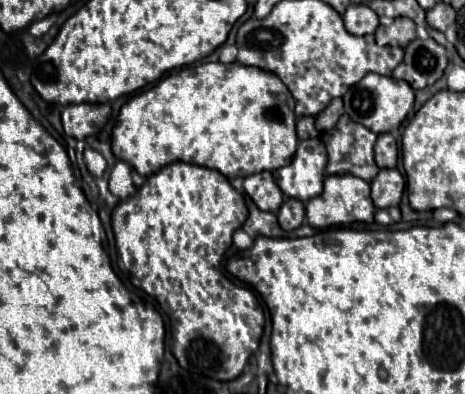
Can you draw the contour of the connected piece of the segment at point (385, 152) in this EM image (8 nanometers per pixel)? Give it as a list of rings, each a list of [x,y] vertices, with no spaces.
[[[378,134],[378,142],[374,146],[374,158],[378,168],[394,168],[398,162],[398,146],[392,134]]]

